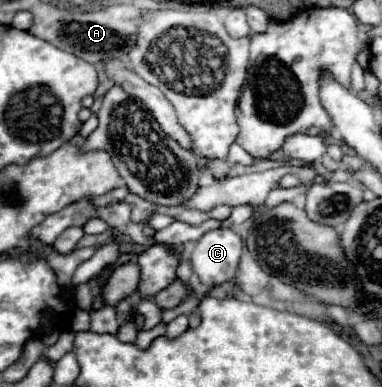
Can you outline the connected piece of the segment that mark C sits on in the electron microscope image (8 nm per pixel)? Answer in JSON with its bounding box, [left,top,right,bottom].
[190,229,242,285]

